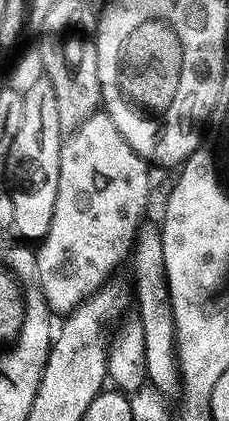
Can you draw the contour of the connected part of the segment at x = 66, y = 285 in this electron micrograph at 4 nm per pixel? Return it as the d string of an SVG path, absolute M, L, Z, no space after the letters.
M105 111L91 114L65 136L61 147L60 178L52 223L35 250L38 282L46 305L53 314L71 313L114 275L112 273L125 258L129 258L143 220L142 213L148 203L149 171L149 164L132 151L117 130L116 123Z

